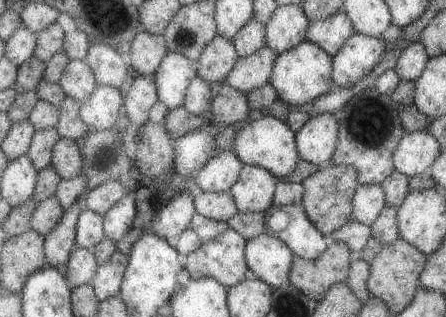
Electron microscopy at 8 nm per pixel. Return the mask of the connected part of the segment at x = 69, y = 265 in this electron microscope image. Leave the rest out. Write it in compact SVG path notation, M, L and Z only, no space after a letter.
M73 247L64 269L61 270L66 280L66 287L72 290L78 285L89 283L97 266L91 250Z

